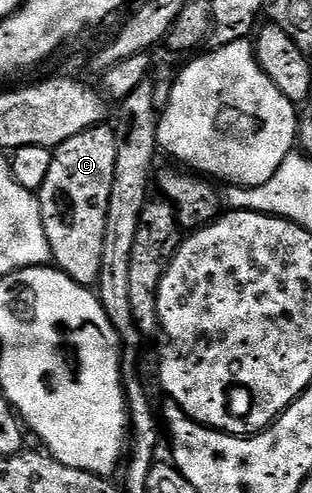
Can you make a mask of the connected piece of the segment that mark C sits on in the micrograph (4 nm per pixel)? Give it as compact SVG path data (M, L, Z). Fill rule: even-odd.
M112 127L88 128L52 149L51 170L47 170L47 178L43 178L39 199L49 254L52 263L76 284L93 286L99 278L99 266L103 263L103 230L107 230L107 202L111 202L111 182L115 182L116 149L117 134Z

